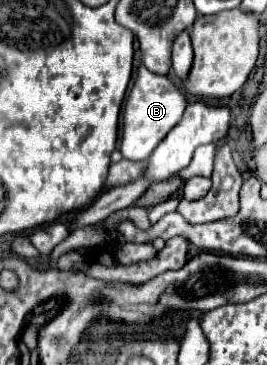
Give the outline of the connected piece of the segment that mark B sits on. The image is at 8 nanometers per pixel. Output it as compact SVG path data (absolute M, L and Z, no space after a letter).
M143 64L137 70L137 80L127 96L125 110L123 110L123 136L121 136L121 154L125 160L131 162L143 162L151 156L151 152L157 148L157 144L167 136L167 132L179 124L183 118L187 100L183 92L161 74L153 74Z

